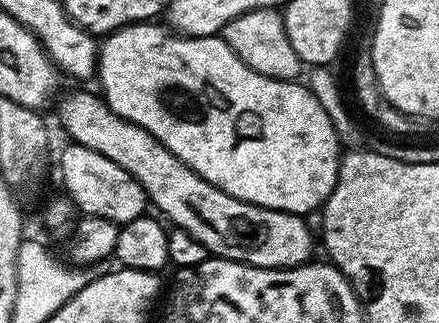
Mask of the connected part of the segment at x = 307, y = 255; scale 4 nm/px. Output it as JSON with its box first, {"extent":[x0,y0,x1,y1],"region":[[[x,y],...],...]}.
{"extent":[58,90,317,270],"region":[[[71,90],[63,99],[58,99],[59,122],[71,137],[68,139],[74,145],[101,152],[101,156],[113,160],[113,164],[121,164],[121,168],[143,186],[148,203],[156,206],[160,210],[158,213],[172,227],[189,232],[193,240],[205,247],[208,255],[278,270],[312,261],[311,249],[317,246],[317,238],[311,235],[304,215],[270,210],[221,192],[221,188],[209,184],[173,156],[173,152],[145,132],[145,128],[117,116],[117,112],[109,108],[106,98],[95,94],[87,90]]]}

